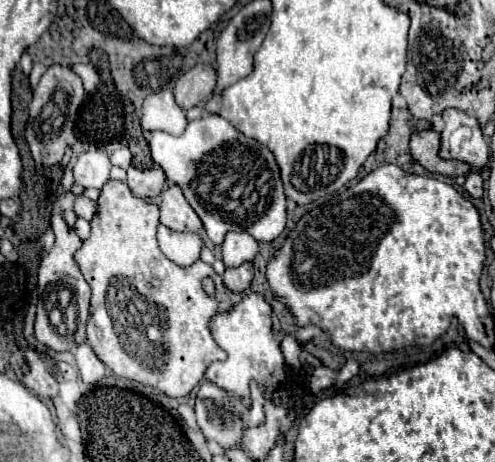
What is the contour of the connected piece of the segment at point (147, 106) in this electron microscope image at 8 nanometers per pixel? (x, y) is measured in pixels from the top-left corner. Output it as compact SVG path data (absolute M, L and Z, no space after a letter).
M171 89L145 97L141 127L143 131L167 131L171 135L181 135L185 131L187 117L185 111L175 103Z

